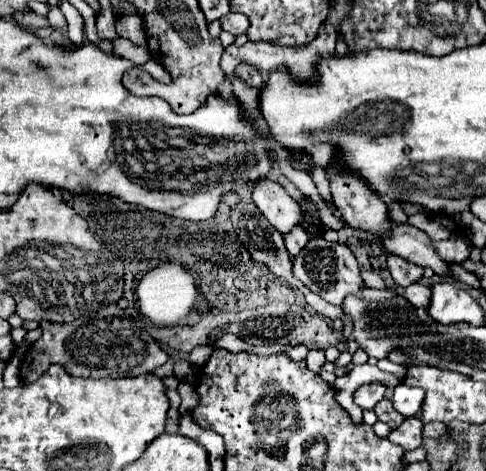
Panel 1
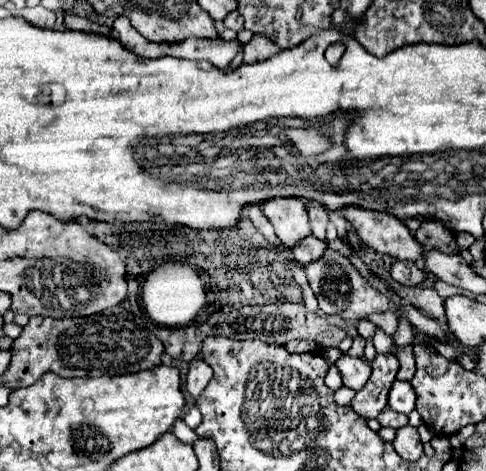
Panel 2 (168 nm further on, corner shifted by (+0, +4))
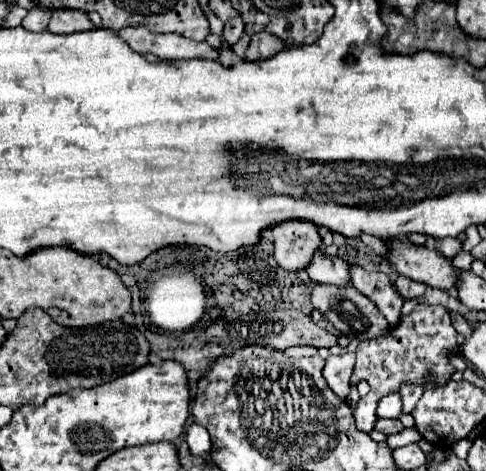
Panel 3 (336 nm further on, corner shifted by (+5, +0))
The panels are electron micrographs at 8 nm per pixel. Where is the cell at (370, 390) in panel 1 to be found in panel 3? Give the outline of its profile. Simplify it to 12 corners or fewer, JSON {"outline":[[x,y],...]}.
{"outline":[[418,304],[382,340],[356,348],[366,380],[354,418],[372,432],[400,384],[444,386],[458,332],[444,306]]}

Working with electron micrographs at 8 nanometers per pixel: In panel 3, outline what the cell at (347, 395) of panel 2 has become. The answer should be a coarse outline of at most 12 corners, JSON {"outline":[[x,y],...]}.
{"outline":[[354,354],[328,356],[322,370],[342,400],[350,392]]}

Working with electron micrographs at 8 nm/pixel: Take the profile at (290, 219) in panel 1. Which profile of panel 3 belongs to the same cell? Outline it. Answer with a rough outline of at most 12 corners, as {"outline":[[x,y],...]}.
{"outline":[[304,220],[272,228],[274,260],[304,270],[324,246],[318,228]]}

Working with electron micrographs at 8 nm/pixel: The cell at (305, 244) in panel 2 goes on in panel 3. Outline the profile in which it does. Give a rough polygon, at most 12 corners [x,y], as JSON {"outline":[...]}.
{"outline":[[322,250],[306,268],[320,284],[348,286],[350,270],[342,258],[324,258]]}

